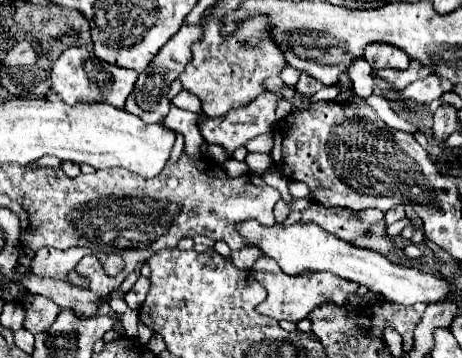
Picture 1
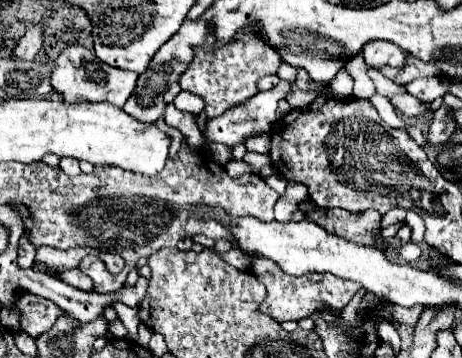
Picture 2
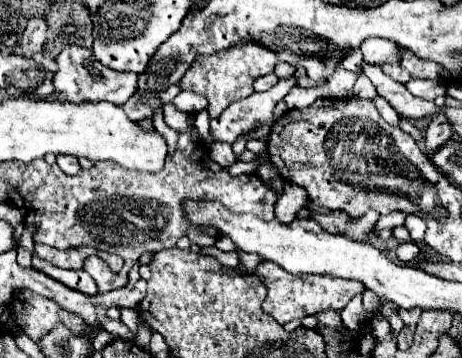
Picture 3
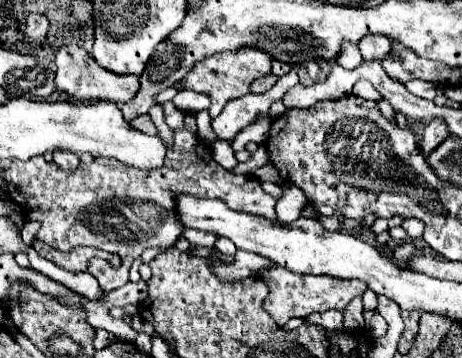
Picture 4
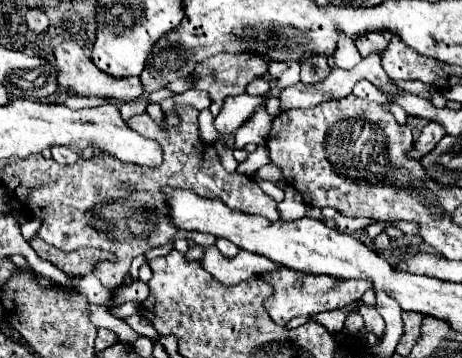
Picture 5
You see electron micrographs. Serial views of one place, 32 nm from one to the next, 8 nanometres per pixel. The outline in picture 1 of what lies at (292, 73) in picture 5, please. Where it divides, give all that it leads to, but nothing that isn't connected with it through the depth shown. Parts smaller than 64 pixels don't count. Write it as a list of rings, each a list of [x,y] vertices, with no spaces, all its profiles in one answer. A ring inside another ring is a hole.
[[[264,92],[264,96],[258,96],[256,100],[252,100],[252,104],[246,104],[244,108],[236,108],[236,112],[228,112],[228,116],[218,116],[218,118],[208,118],[204,116],[204,112],[198,114],[198,128],[204,136],[204,140],[208,144],[220,144],[224,146],[224,150],[228,154],[232,154],[238,146],[244,146],[250,138],[256,138],[264,132],[272,132],[276,120],[276,102],[278,102],[278,94],[274,92]]]

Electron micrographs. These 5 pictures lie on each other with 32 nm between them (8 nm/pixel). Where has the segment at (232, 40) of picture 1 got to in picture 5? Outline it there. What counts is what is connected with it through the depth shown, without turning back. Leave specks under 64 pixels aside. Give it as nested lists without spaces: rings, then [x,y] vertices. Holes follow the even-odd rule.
[[[244,52],[244,54],[216,54],[214,58],[206,60],[204,64],[198,64],[196,70],[192,72],[196,76],[196,88],[198,90],[206,90],[212,98],[212,114],[218,116],[222,104],[224,104],[224,98],[226,96],[238,96],[238,94],[244,94],[244,88],[250,80],[254,80],[258,74],[266,72],[266,60],[258,54],[252,54],[252,52]]]

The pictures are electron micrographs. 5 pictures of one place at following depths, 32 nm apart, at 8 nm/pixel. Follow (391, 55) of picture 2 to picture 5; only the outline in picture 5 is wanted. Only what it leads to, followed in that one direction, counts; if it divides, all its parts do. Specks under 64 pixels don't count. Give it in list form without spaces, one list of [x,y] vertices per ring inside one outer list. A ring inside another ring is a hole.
[[[366,32],[366,34],[360,36],[360,40],[356,40],[354,44],[356,44],[360,56],[368,56],[368,54],[374,52],[374,50],[384,52],[386,46],[388,46],[388,40],[386,40],[382,34],[378,34],[378,32]]]

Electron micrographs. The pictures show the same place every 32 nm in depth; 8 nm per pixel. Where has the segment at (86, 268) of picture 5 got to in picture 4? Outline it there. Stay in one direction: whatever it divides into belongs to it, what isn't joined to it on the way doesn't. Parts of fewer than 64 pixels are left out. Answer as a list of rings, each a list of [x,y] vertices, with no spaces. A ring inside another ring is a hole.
[[[34,240],[34,242],[32,242],[32,248],[34,248],[42,258],[54,262],[56,266],[68,270],[68,272],[86,272],[90,260],[96,258],[96,256],[105,259],[111,266],[114,266],[114,268],[118,268],[121,264],[118,255],[96,250],[96,248],[76,248],[76,250],[72,250],[72,252],[60,252],[60,250],[54,250],[52,246],[48,246],[48,244],[40,242],[40,240]]]

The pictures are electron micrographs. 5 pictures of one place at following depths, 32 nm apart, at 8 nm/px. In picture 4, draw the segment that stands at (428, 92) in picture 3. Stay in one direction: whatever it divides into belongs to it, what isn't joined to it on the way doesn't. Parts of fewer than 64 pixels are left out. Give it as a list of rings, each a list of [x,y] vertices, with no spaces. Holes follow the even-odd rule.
[[[410,80],[404,82],[406,90],[410,90],[414,96],[420,96],[420,98],[426,98],[426,100],[434,100],[436,94],[442,94],[442,88],[432,84],[432,82],[422,82],[422,80]]]

